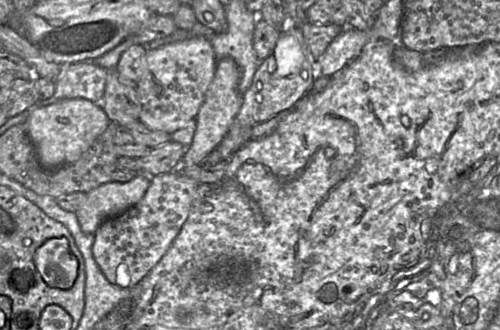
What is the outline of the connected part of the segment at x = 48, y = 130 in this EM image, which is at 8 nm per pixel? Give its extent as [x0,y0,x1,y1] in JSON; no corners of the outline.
[25,98,111,169]

